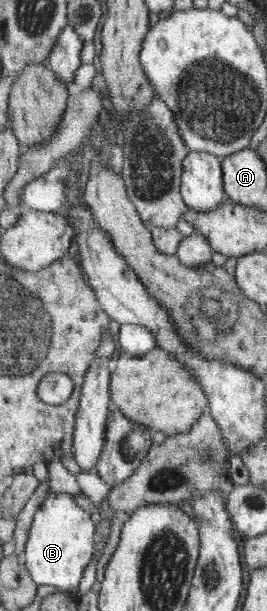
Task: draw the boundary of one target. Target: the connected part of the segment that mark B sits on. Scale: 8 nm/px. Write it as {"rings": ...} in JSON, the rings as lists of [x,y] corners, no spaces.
{"rings":[[[50,493],[37,511],[31,528],[23,561],[38,585],[51,585],[60,592],[77,594],[87,565],[96,551],[96,525],[88,510],[83,509],[76,497],[67,493]]]}

